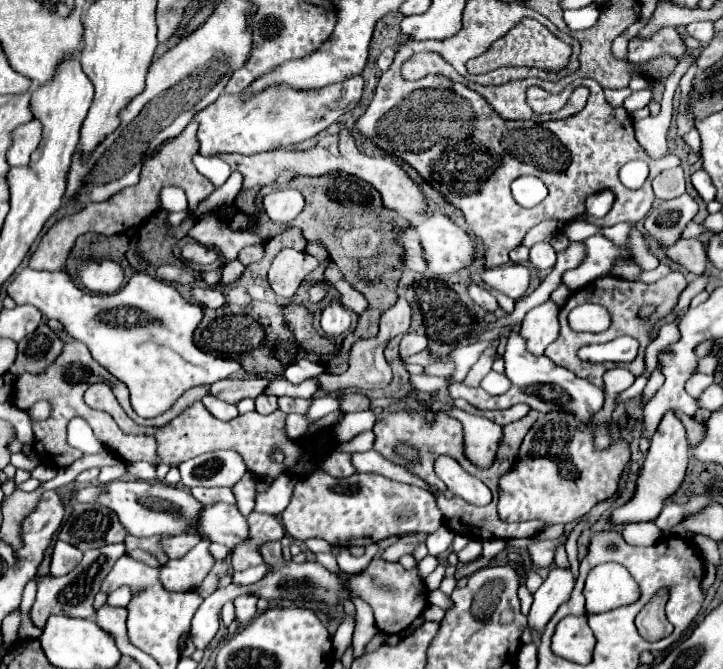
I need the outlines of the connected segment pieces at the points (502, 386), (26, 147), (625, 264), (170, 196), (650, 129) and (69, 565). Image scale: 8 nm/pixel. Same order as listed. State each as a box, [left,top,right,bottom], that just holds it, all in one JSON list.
[[480,372,510,394],[6,118,40,166],[611,258,642,281],[160,186,186,212],[634,50,700,160],[50,542,82,576]]

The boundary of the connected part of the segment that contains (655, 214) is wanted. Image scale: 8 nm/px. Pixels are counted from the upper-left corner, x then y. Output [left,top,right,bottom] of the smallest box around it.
[646,194,698,244]

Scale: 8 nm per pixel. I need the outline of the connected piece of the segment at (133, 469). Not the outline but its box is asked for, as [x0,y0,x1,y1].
[126,462,156,480]

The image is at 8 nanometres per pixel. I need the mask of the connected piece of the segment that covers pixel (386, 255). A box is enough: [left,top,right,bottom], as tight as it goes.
[296,174,406,374]

